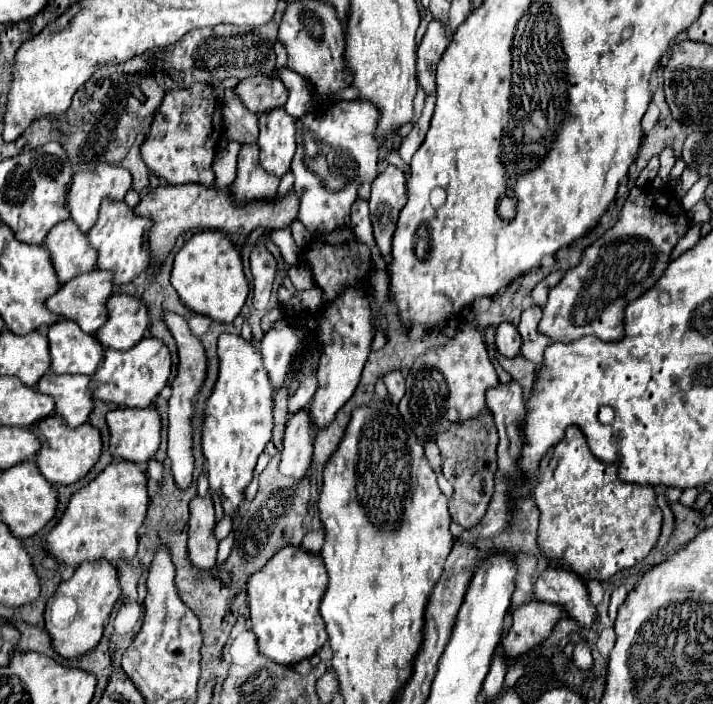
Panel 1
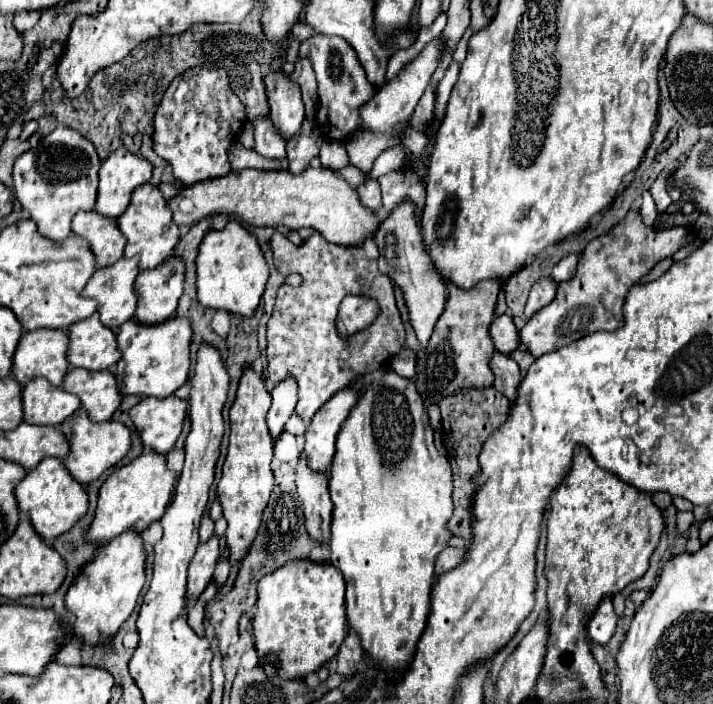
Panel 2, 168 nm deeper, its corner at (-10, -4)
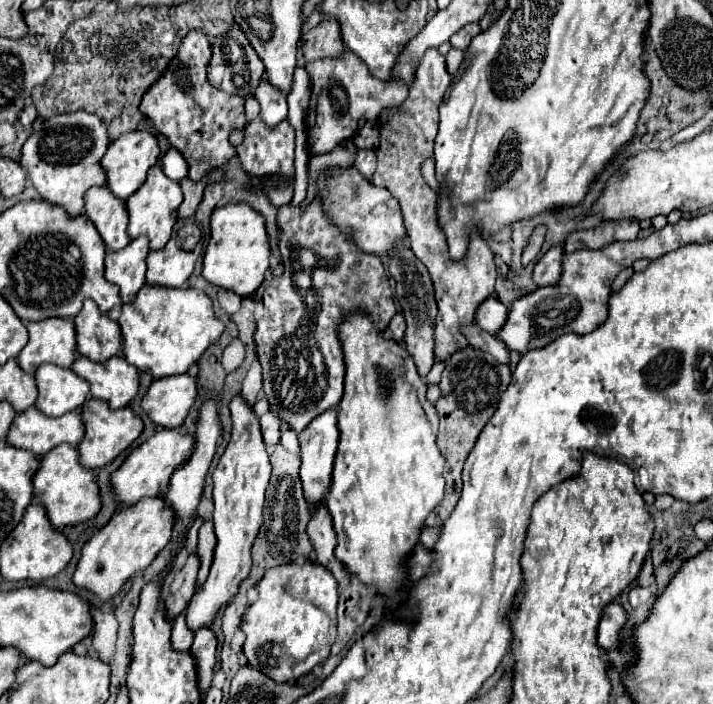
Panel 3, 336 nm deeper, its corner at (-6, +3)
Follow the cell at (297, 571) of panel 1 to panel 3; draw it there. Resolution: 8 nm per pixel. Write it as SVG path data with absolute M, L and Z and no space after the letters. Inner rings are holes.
M288 564L268 570L266 576L258 582L258 592L258 600L246 610L246 620L242 624L242 632L246 634L242 650L248 658L248 664L274 682L294 682L330 656L330 646L336 638L338 582L320 564Z

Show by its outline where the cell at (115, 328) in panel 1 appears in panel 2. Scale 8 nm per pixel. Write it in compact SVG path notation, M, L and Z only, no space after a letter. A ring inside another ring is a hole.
M170 257L154 271L140 273L134 283L138 295L134 319L142 325L158 325L174 317L182 295L182 281L184 263L180 257Z

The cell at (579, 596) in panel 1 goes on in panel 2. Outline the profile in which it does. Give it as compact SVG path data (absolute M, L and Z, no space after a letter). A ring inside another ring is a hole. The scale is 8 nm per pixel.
M604 597L604 599L598 603L594 615L588 617L588 621L586 621L586 633L588 633L588 637L590 637L594 643L606 645L606 643L610 641L610 637L614 635L616 623L618 623L618 615L614 613L612 599L610 599L610 597Z

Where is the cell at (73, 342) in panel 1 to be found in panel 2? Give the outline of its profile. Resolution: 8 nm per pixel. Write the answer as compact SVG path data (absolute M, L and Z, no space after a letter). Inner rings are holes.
M98 313L90 315L90 319L70 325L66 333L70 337L66 353L70 367L104 371L118 361L116 335L110 329L102 327Z

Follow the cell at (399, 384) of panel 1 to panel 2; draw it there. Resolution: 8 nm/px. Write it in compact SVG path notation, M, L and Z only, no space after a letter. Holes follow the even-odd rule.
M402 349L394 359L392 359L392 369L404 377L404 379L414 379L416 375L416 357L414 351L410 349Z

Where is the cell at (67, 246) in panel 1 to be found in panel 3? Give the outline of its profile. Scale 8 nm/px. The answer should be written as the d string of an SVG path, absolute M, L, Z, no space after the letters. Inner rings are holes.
M96 186L86 192L84 212L98 228L108 250L120 250L130 242L126 234L126 202L118 200L118 196L114 196L108 186Z

